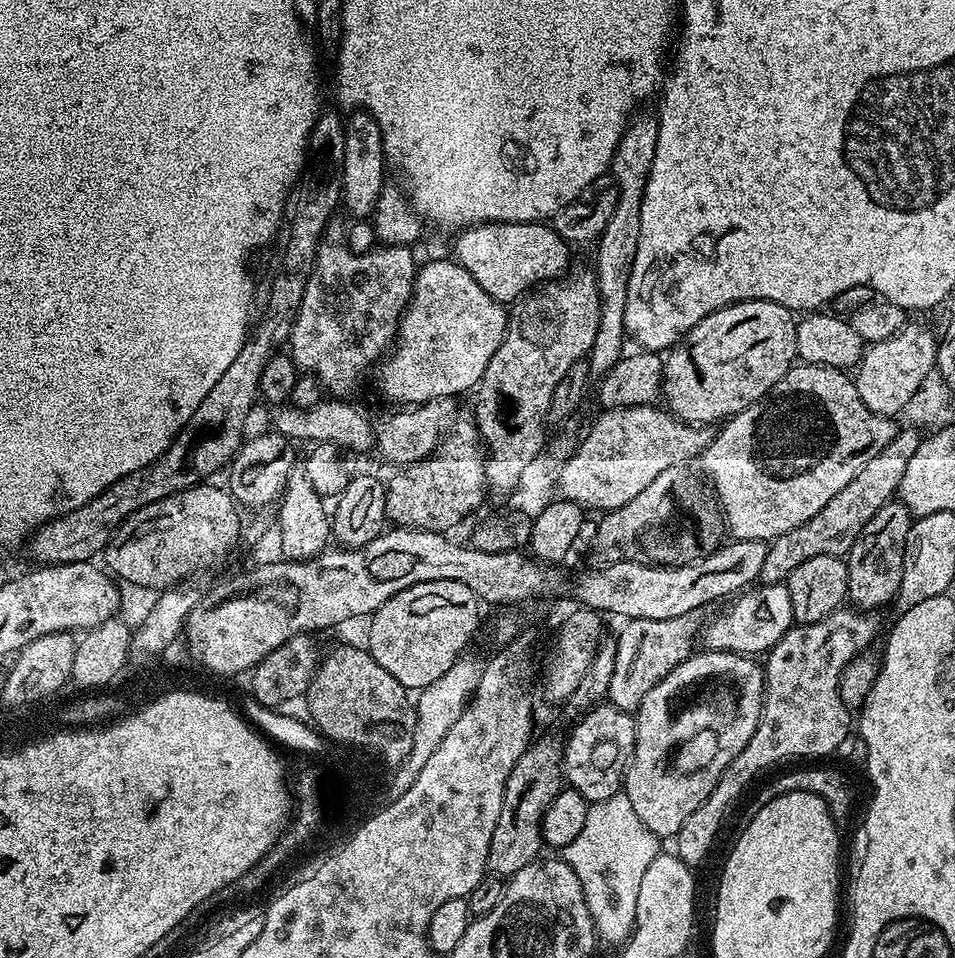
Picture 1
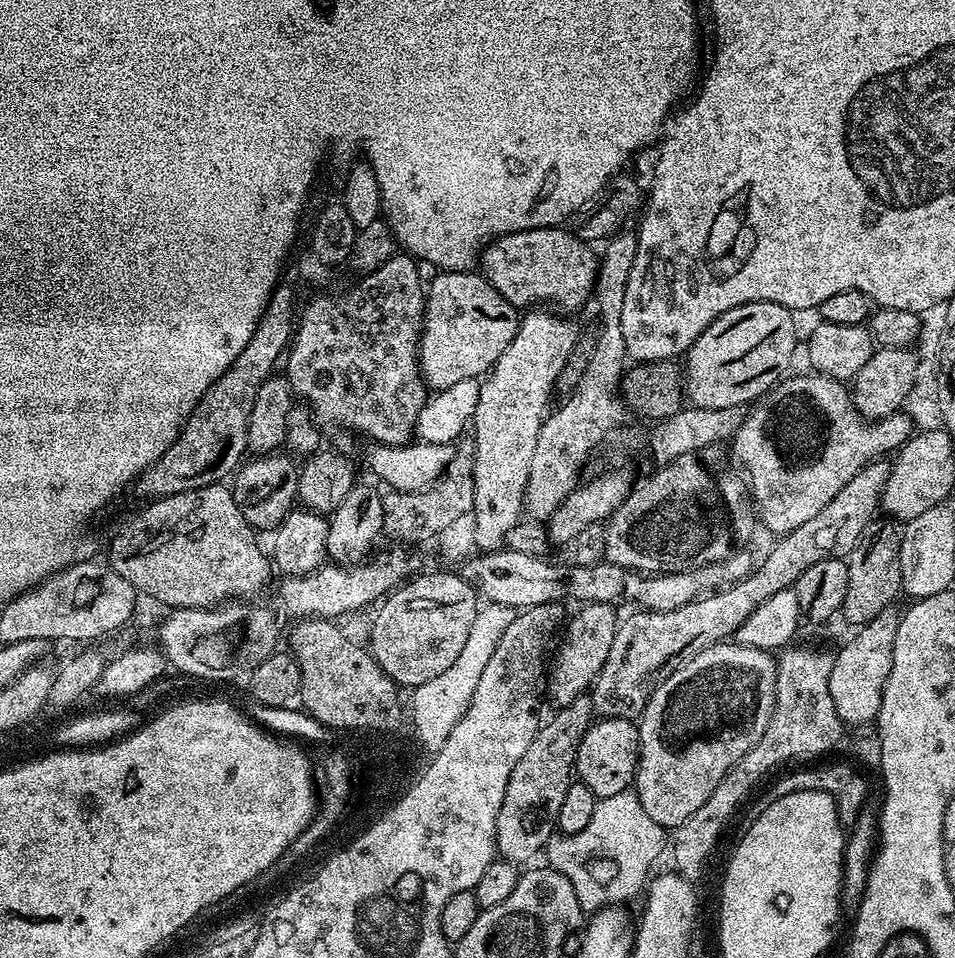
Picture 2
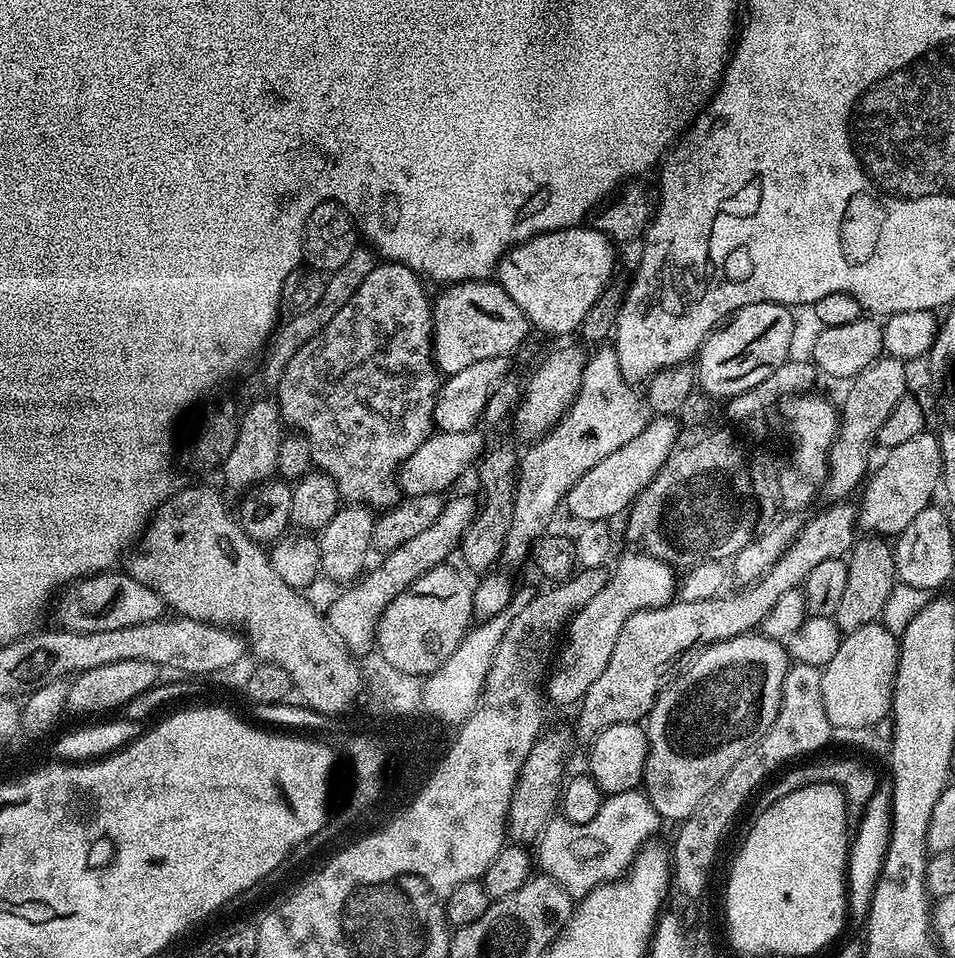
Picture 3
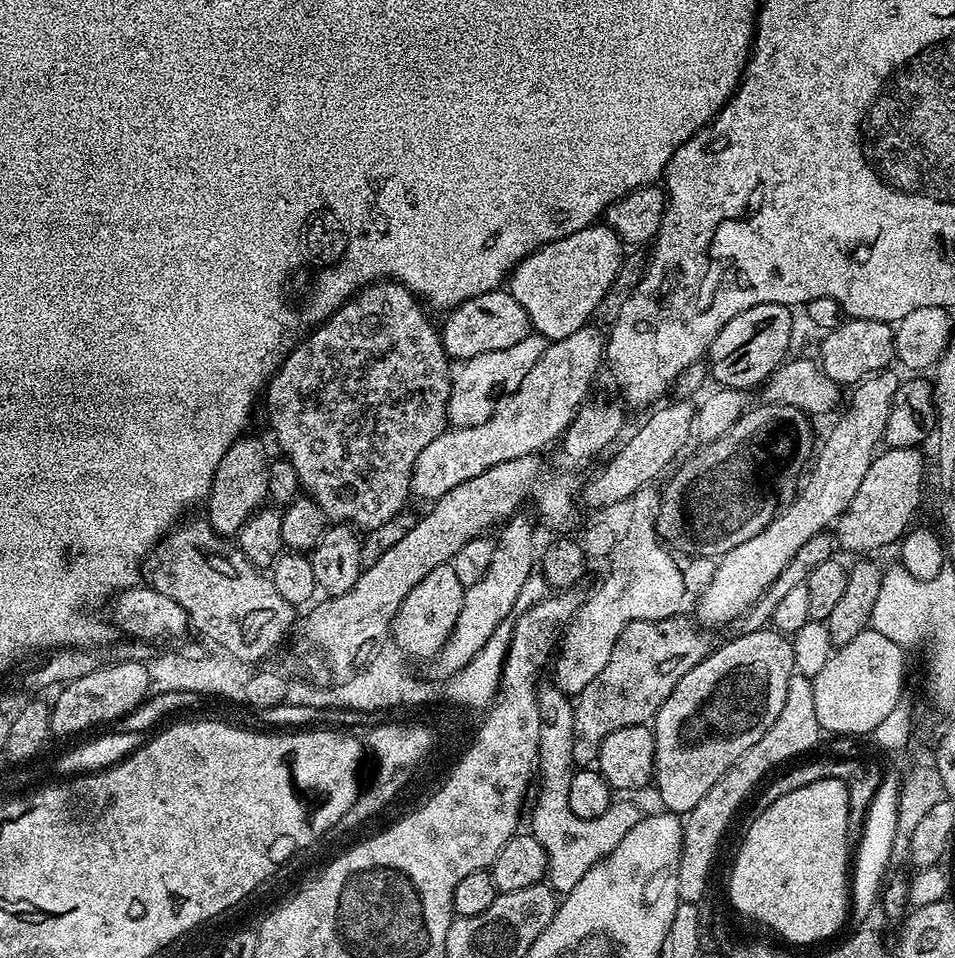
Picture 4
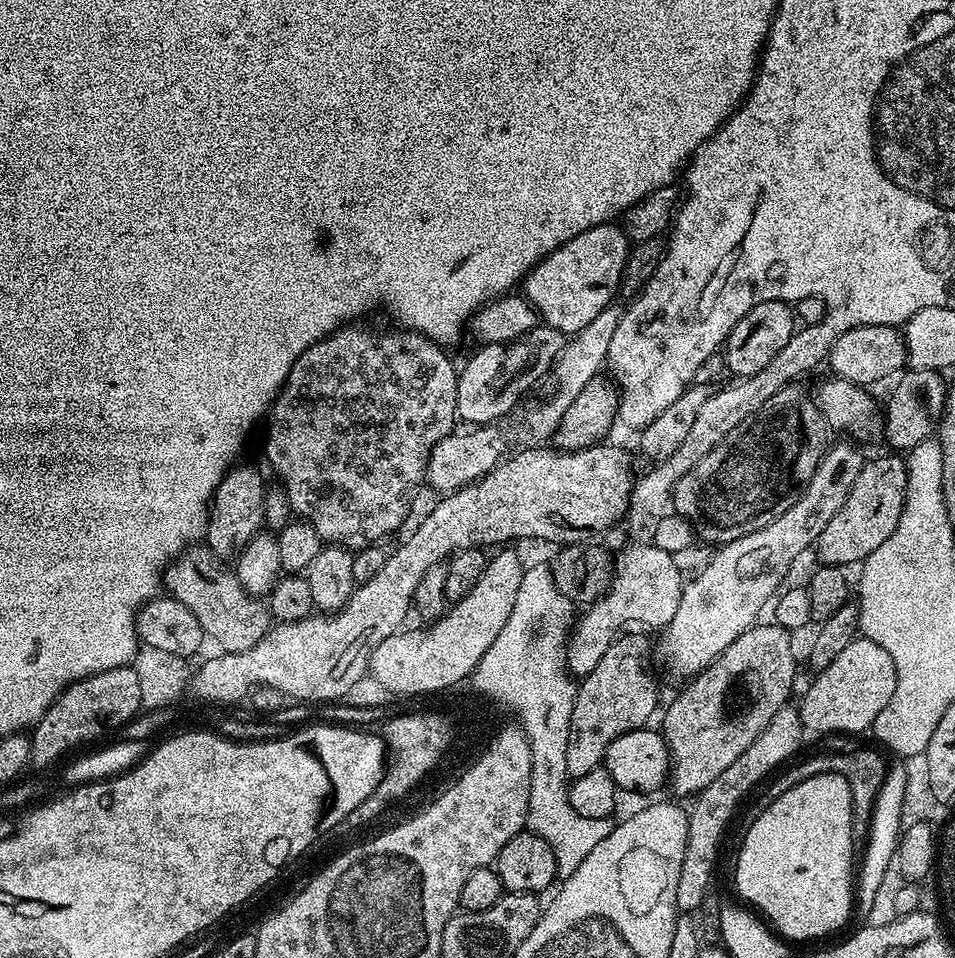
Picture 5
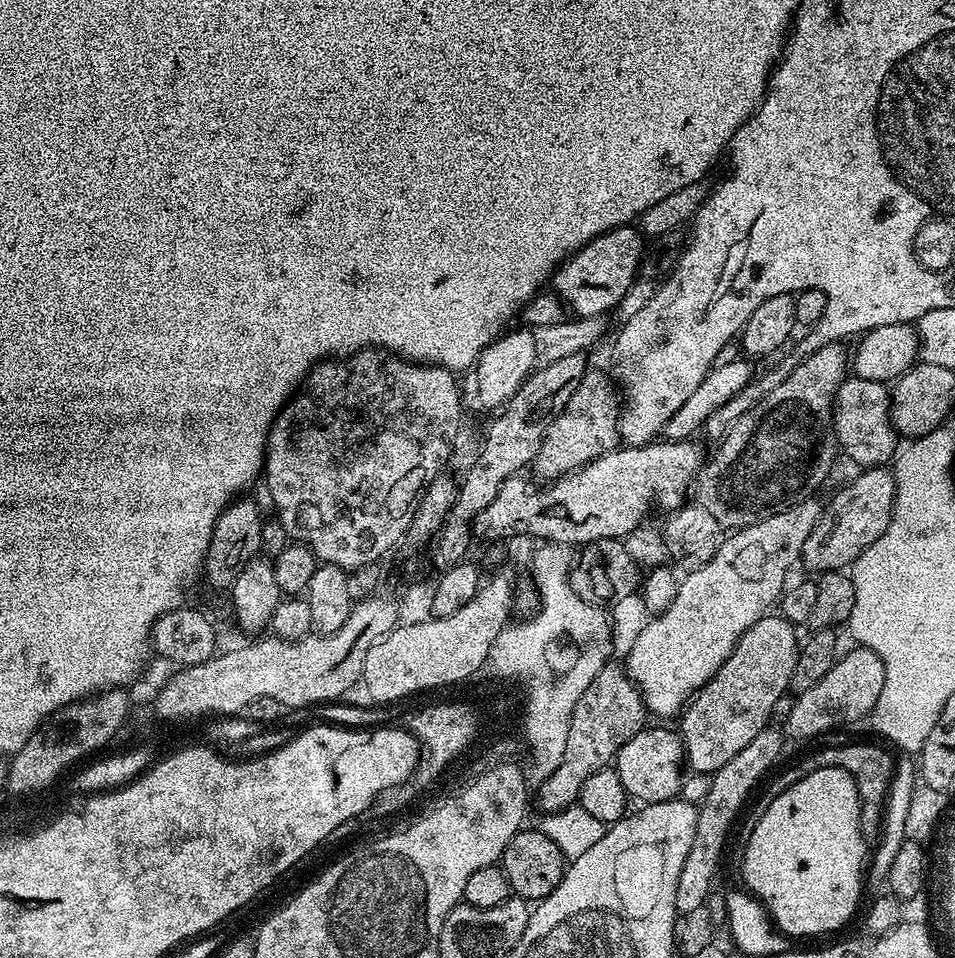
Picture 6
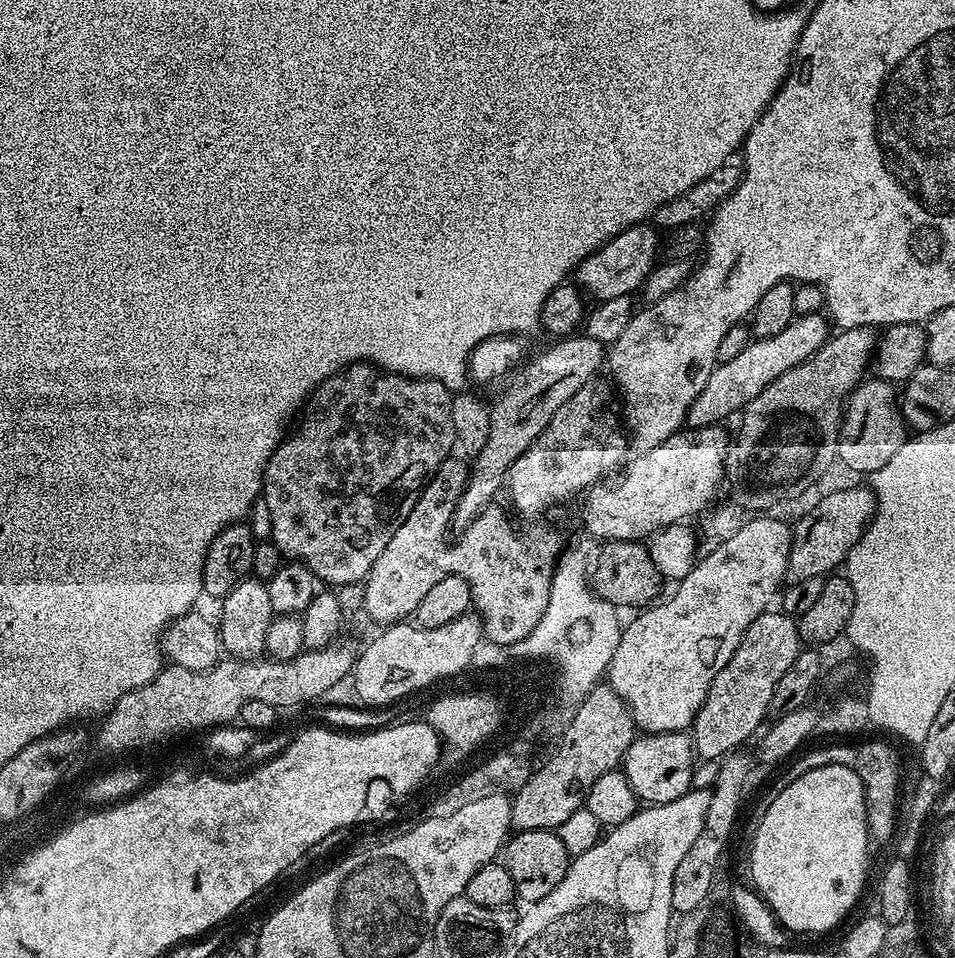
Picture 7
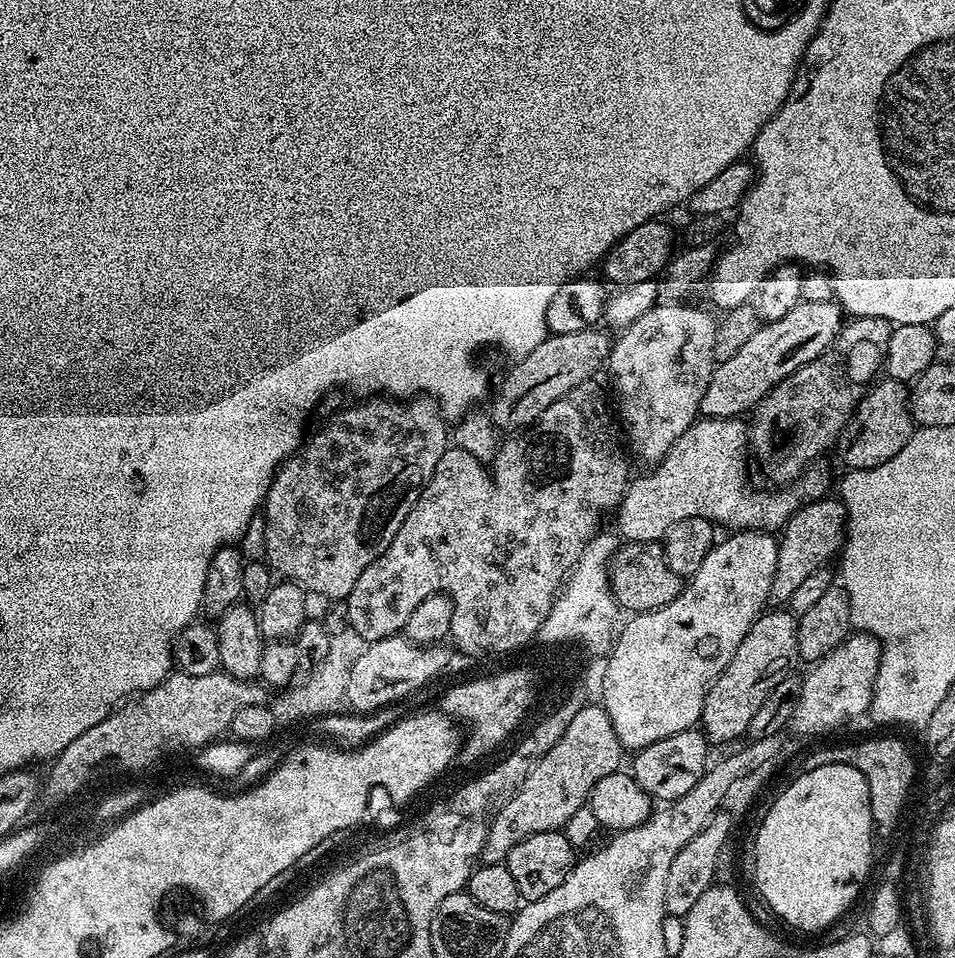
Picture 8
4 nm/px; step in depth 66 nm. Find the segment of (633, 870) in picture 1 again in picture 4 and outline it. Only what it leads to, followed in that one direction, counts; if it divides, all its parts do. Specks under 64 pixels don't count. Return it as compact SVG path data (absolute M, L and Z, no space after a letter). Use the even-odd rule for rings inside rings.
M541 687L538 692L540 703L540 754L538 757L538 784L536 805L532 808L531 835L542 842L548 855L547 883L557 893L566 894L582 882L582 878L600 860L605 860L622 842L624 835L642 818L631 799L620 798L598 818L578 818L568 805L568 778L574 768L572 759L572 735L574 734L573 701L559 688Z

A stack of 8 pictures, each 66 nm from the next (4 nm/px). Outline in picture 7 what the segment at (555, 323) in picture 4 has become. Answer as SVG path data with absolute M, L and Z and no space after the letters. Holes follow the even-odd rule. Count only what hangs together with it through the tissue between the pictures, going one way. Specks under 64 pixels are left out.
M648 222L635 224L622 230L622 234L607 240L576 267L575 283L589 297L592 295L593 301L596 302L618 298L622 295L631 297L658 263L658 257L656 257L656 252L658 256L658 236L656 240L656 235L658 235L657 229Z

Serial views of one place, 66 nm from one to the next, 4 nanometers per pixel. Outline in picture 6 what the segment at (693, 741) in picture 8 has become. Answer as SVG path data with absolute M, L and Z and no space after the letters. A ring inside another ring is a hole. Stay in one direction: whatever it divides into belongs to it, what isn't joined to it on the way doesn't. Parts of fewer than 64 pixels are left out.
M645 726L638 734L634 734L634 738L630 738L630 742L620 747L614 767L633 801L640 800L636 802L645 805L677 799L681 795L680 783L686 773L684 741L680 739L679 731Z

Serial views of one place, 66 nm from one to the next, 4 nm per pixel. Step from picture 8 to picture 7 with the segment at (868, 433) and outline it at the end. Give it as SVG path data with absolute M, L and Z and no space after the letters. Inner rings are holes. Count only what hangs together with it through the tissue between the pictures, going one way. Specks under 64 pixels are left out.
M881 378L873 379L861 381L848 397L841 417L837 450L841 465L865 476L871 476L886 466L908 438L908 428L900 413L895 385Z

